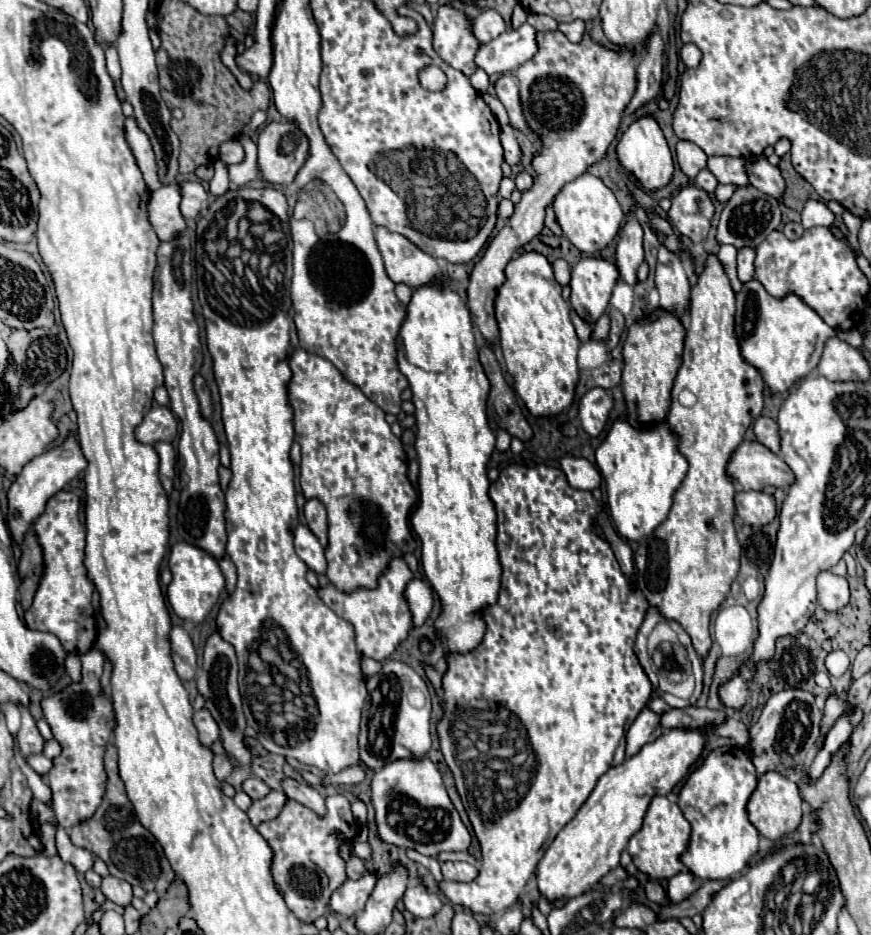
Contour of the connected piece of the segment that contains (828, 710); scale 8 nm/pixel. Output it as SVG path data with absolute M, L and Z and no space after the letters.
M831 693L827 697L825 709L823 709L823 721L821 721L821 741L819 747L823 747L823 739L827 735L827 731L833 727L835 719L839 719L839 715L843 715L843 711L851 711L851 703L845 703L837 693Z

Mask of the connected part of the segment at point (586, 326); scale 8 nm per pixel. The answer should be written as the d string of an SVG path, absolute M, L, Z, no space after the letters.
M573 315L573 325L575 325L575 331L577 331L579 339L581 339L581 341L589 341L593 325L591 325L591 323L587 323L585 319L581 319L579 315Z

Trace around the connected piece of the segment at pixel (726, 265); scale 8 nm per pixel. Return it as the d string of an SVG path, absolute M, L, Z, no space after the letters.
M723 245L723 247L719 249L717 257L719 257L719 263L723 263L723 269L727 271L727 279L729 279L729 283L731 283L731 289L733 289L735 293L739 293L741 287L743 287L743 283L737 279L737 251L735 251L735 247Z

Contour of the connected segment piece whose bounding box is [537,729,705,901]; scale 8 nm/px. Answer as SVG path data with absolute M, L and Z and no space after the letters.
M671 729L637 755L611 767L595 785L589 799L577 815L557 833L555 841L545 851L537 865L537 885L541 895L549 901L557 897L573 899L589 891L599 879L619 865L621 851L627 847L631 835L641 829L645 811L655 795L667 795L687 775L689 767L699 759L705 739L701 731Z

